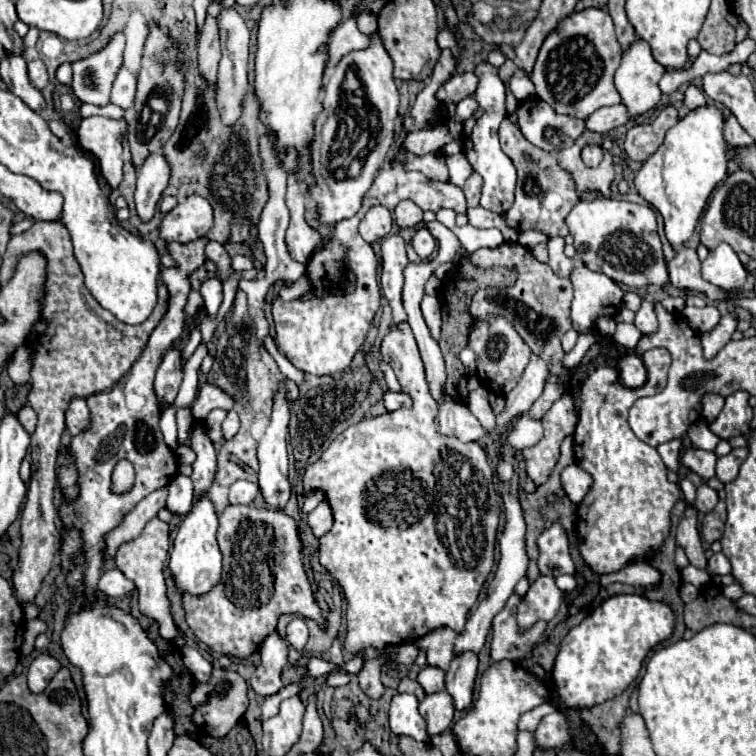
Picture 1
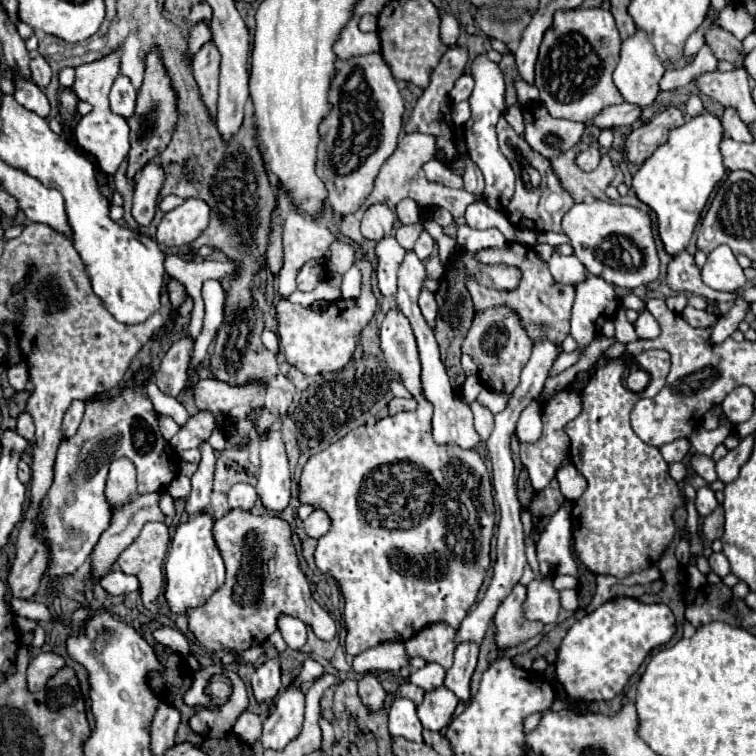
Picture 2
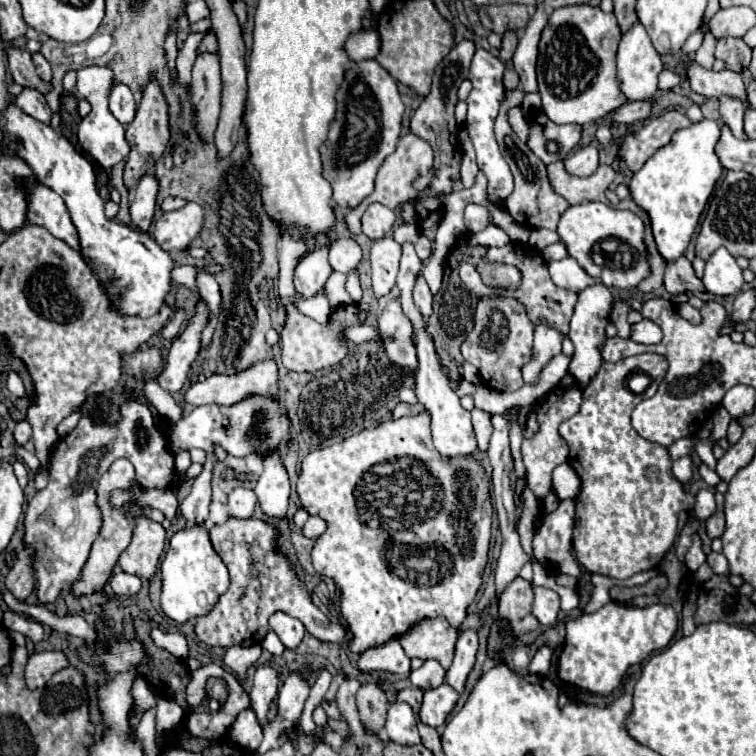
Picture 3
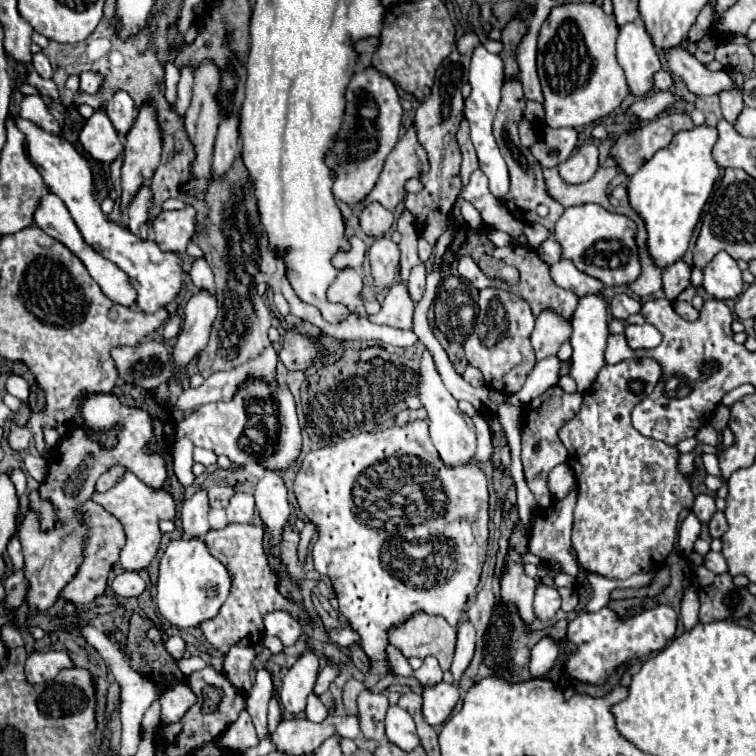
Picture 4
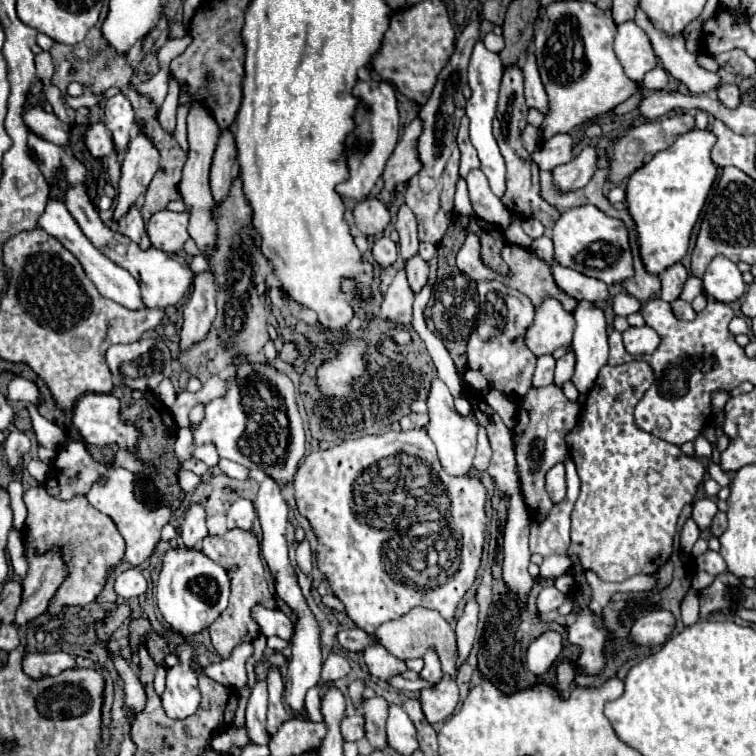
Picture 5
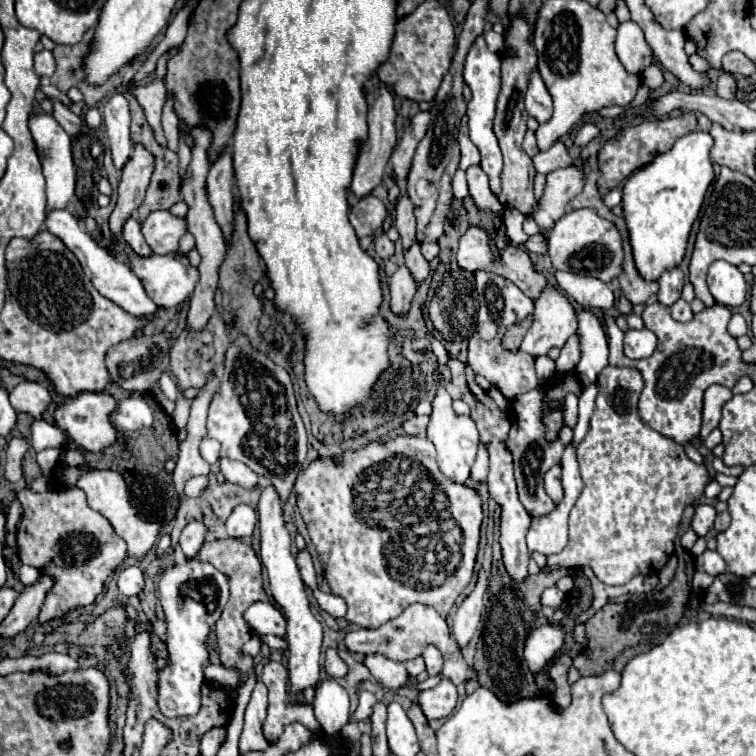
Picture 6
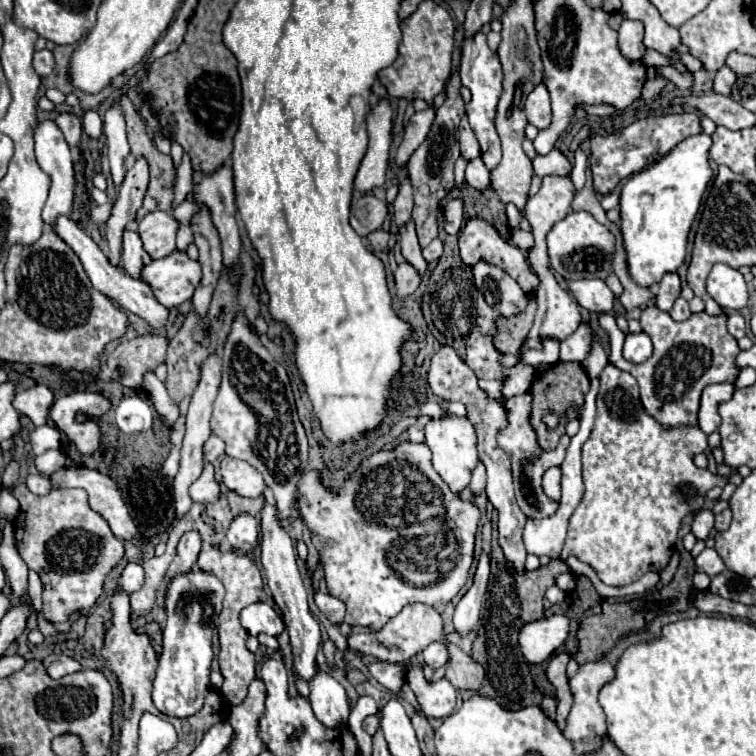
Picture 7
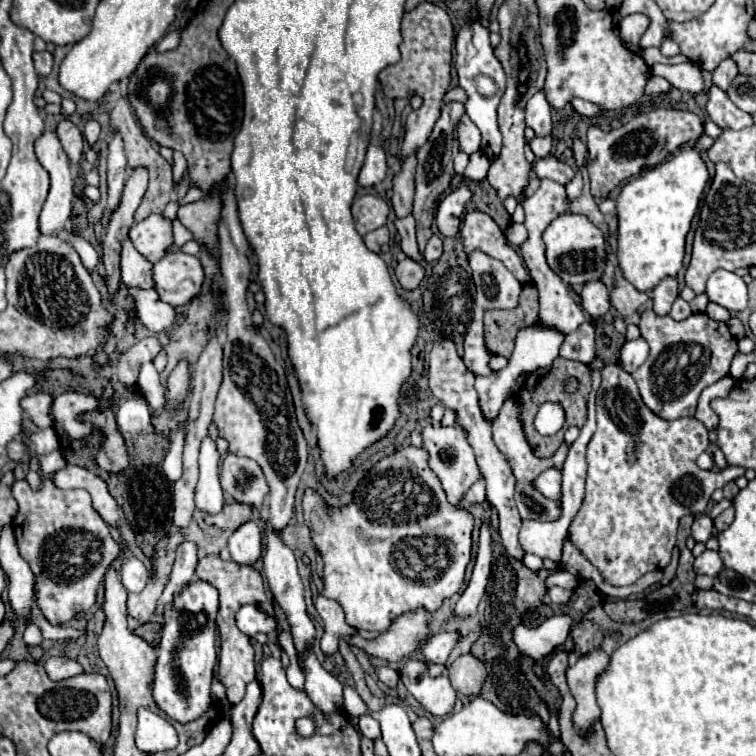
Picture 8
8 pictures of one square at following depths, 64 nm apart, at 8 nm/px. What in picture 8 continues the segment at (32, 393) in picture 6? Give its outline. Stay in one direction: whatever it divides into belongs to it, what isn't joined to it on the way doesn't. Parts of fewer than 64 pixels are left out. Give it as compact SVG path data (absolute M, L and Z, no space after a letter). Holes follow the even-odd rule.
M34 392L34 394L26 394L20 400L22 410L30 416L30 420L38 426L38 428L48 428L52 426L52 416L50 416L50 408L52 408L52 396L48 392Z

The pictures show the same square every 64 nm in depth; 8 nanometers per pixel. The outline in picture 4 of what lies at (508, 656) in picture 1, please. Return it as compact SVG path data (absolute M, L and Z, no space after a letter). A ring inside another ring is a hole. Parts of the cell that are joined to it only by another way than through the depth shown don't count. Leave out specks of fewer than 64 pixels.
M510 564L502 576L502 600L508 606L514 606L526 626L530 626L536 616L532 610L536 582L524 574L522 564Z

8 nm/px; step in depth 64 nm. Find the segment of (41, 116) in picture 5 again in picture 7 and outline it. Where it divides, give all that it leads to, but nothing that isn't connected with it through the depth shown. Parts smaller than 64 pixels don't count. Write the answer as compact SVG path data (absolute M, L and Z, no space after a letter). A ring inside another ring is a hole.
M42 120L34 128L34 142L36 142L36 160L40 168L50 176L50 194L42 212L42 218L46 224L52 224L56 216L70 214L72 210L72 198L74 198L74 168L72 168L72 152L68 142L64 140L64 134L56 126L54 120Z

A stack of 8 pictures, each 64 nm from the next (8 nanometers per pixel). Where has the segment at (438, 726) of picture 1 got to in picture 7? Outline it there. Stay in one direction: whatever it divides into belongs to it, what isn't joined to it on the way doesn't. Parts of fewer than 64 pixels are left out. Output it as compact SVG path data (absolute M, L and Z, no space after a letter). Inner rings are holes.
M412 668L406 672L406 682L414 690L426 718L446 718L452 714L456 706L456 688L446 678L430 684L420 668Z

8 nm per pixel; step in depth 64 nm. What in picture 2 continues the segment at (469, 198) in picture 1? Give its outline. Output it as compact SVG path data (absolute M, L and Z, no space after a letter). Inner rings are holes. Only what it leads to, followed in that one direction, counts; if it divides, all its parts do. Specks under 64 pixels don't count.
M466 156L466 170L464 170L464 190L470 194L476 194L476 202L482 200L484 178L482 178L478 166L468 156Z

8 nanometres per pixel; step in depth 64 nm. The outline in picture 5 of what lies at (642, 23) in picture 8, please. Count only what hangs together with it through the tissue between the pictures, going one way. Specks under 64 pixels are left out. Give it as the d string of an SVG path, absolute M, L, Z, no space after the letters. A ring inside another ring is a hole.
M624 22L618 26L614 52L626 72L626 76L642 86L644 74L658 66L658 58L646 32L636 22Z

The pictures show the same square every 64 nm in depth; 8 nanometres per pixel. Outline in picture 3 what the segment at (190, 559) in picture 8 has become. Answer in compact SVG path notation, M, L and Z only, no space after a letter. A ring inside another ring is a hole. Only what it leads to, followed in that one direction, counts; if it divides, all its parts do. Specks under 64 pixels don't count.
M206 452L206 462L202 466L202 472L192 482L192 492L188 498L180 504L180 510L186 518L186 524L206 522L208 520L208 508L210 508L210 496L212 496L212 468L214 468L216 456L212 452Z

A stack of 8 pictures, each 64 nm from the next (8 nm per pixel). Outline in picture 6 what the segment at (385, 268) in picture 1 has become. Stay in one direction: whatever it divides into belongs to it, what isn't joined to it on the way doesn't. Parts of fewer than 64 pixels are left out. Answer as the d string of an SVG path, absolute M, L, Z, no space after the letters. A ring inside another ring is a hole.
M380 234L374 238L374 248L382 260L388 260L394 256L394 242L386 234Z

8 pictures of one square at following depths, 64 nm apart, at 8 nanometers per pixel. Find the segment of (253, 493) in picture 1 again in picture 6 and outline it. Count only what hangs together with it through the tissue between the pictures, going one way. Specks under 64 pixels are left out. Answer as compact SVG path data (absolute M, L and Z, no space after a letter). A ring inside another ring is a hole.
M238 504L226 520L226 532L228 536L248 540L252 538L254 524L256 524L256 510L248 504Z

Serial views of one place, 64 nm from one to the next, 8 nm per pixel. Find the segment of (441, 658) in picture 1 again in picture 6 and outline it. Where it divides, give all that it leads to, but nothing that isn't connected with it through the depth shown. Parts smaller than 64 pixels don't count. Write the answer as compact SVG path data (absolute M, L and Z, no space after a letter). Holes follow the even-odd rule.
M412 604L398 618L382 624L376 630L350 630L350 632L344 634L344 646L350 652L360 652L360 654L380 652L380 654L384 654L384 656L388 656L392 660L400 660L400 662L406 662L406 660L412 660L412 658L420 656L428 644L434 644L442 652L446 678L450 678L454 684L466 682L470 678L476 678L476 672L466 666L466 662L462 658L462 652L460 652L456 640L452 638L446 620L430 606Z

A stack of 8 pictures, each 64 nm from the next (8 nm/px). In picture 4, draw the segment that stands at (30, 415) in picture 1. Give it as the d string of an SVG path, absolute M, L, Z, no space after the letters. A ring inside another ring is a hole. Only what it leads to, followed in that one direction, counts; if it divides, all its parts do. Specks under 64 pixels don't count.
M14 426L12 432L10 432L10 436L8 436L8 442L10 442L10 446L12 446L14 450L22 452L22 450L28 448L30 438L32 438L32 432L30 432L28 426Z

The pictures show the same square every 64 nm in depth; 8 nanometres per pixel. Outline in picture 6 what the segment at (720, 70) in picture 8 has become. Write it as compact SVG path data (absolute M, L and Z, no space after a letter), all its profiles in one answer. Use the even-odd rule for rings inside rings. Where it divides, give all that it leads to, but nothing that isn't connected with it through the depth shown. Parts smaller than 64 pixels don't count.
M722 74L718 78L718 84L716 84L716 94L720 98L726 98L726 100L734 100L736 98L736 82L730 74Z

